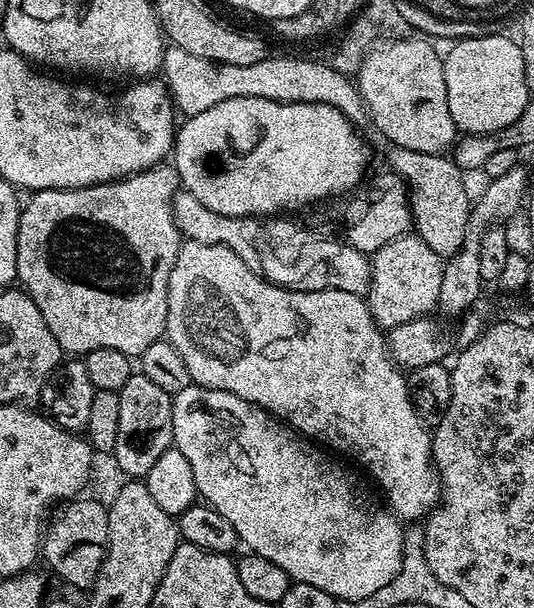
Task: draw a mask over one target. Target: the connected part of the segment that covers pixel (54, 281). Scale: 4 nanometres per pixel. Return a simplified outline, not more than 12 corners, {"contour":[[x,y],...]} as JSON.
{"contour":[[172,164],[23,203],[16,277],[68,356],[165,337]]}

